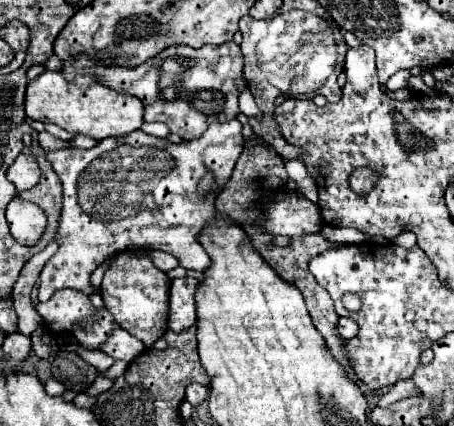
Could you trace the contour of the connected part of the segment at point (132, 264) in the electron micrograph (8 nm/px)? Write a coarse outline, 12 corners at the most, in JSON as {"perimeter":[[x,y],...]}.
{"perimeter":[[115,256],[101,296],[151,348],[167,332],[169,278],[149,258]]}

